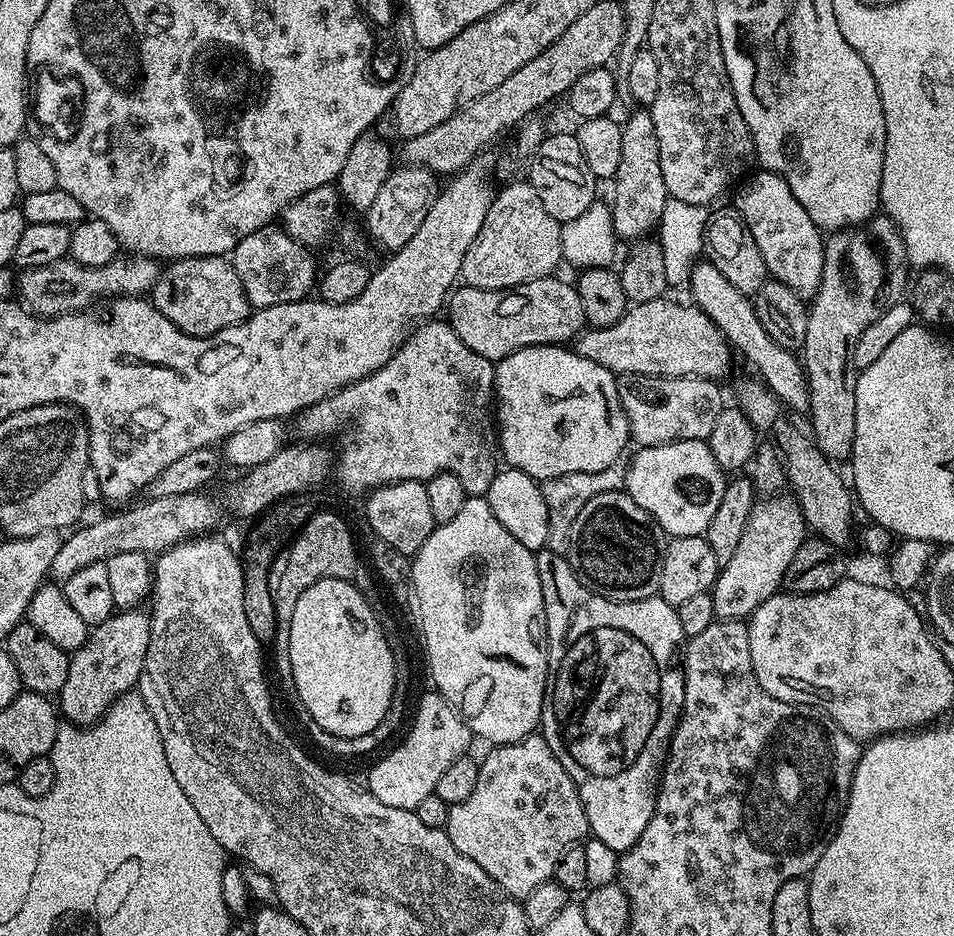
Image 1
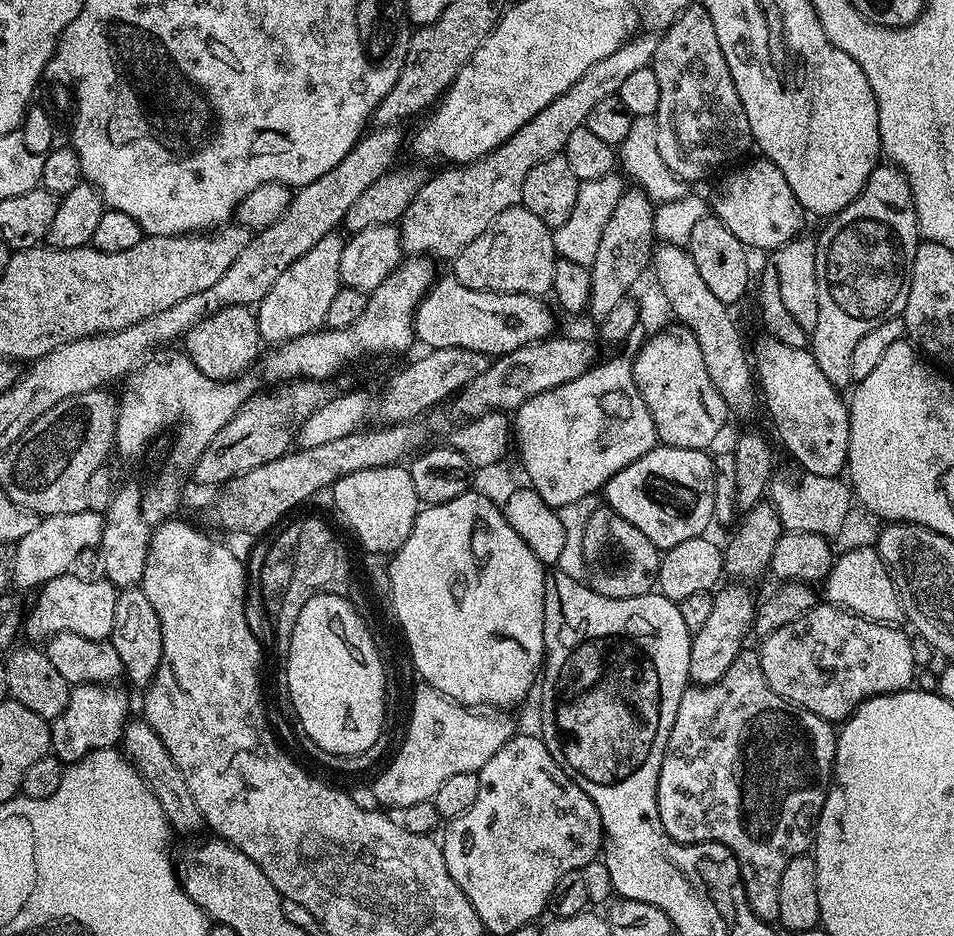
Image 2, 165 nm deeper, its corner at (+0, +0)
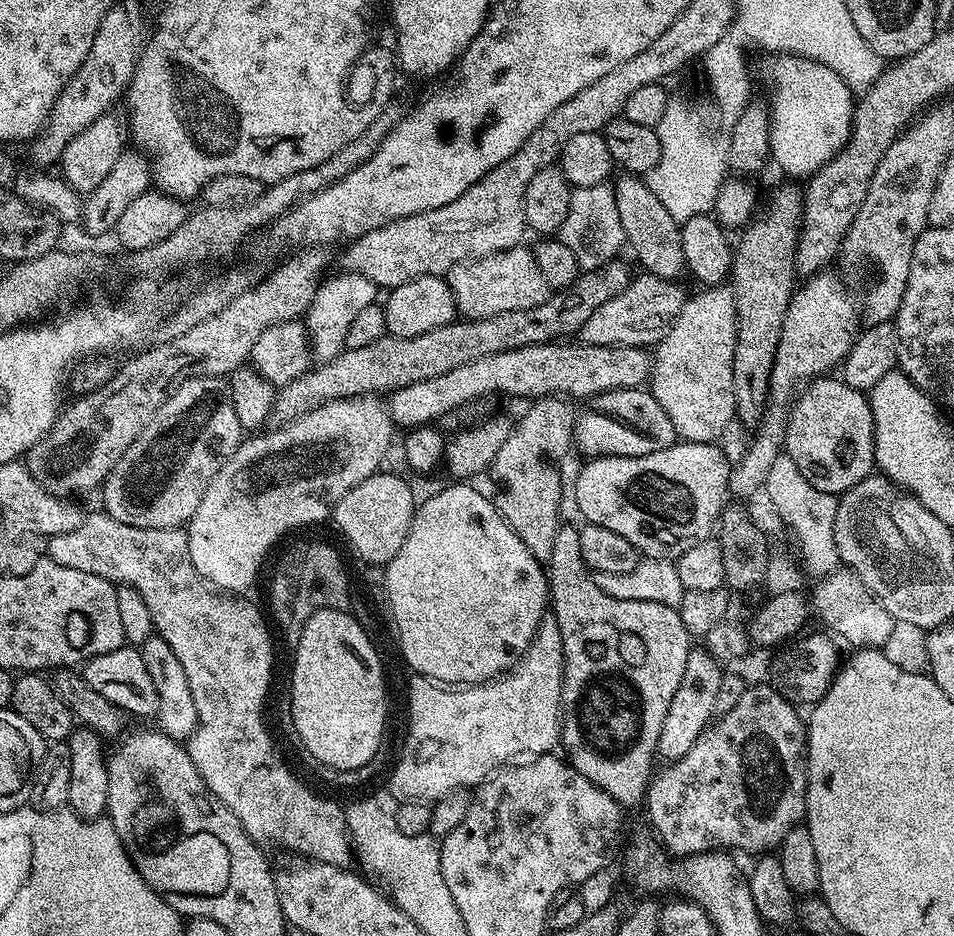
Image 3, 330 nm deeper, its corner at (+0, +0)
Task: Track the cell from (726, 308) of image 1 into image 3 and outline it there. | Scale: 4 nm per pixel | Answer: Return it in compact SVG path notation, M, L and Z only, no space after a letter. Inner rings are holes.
M821 375L795 397L787 413L783 451L794 460L811 486L843 494L873 475L876 463L874 418L867 395L833 376Z

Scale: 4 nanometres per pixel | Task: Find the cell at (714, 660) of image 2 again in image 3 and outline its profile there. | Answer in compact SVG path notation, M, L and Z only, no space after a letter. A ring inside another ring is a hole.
M693 647L686 658L686 671L682 674L682 682L678 682L678 690L674 690L674 698L670 698L670 710L666 710L666 722L662 722L662 734L658 738L657 753L665 761L671 762L682 758L686 750L703 734L704 729L712 723L717 715L716 703L722 675L721 663L717 662L703 647Z

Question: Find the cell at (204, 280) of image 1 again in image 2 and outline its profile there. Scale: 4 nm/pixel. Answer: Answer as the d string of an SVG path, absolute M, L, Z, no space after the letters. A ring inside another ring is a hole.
M231 304L198 322L182 338L183 351L189 358L213 380L236 378L241 375L252 363L259 361L262 339L259 332L257 313L251 307L242 304Z

